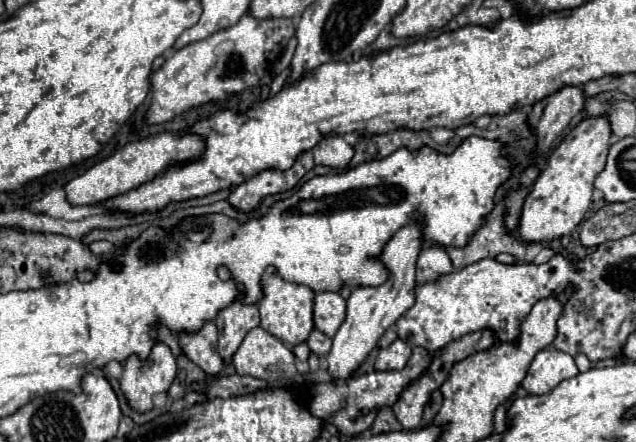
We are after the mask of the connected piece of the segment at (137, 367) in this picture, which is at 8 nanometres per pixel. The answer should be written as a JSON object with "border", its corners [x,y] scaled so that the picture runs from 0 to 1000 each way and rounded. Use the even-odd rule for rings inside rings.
{"border":[[[247,774],[231,814],[203,805],[193,833],[190,882],[212,932],[234,932],[241,896],[263,887],[278,846],[275,810],[256,774]]]}

